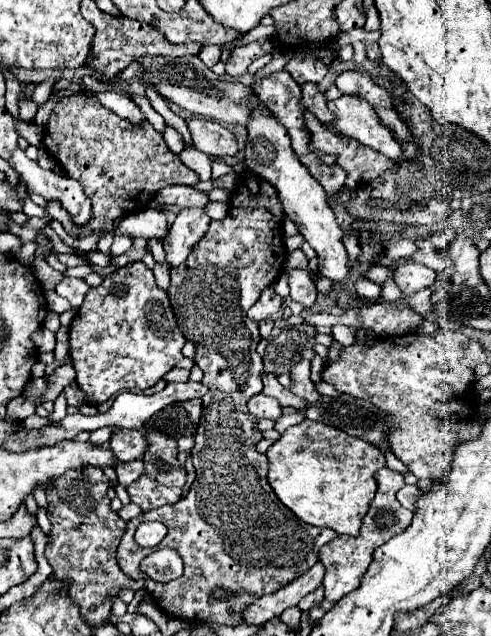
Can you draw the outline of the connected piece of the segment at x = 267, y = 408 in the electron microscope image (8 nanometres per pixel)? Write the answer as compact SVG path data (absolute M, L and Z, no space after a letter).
M263 393L251 397L247 403L247 409L255 419L279 419L281 417L279 401L273 397L267 397Z

